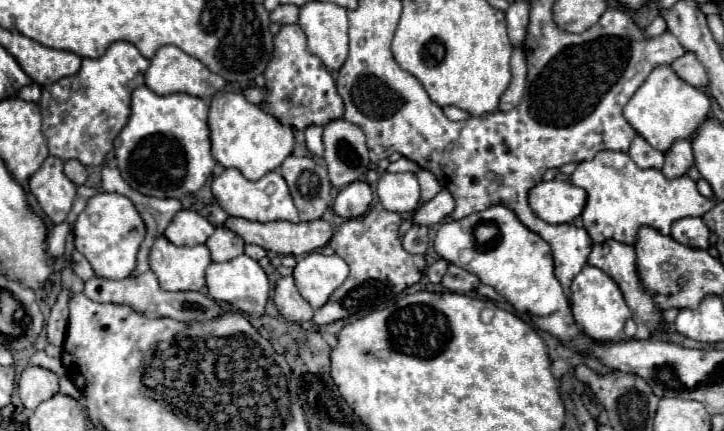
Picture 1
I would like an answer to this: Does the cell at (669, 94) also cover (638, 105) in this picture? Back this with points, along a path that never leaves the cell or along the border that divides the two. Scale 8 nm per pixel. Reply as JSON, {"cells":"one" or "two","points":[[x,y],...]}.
{"cells":"one","points":[[655,100]]}

